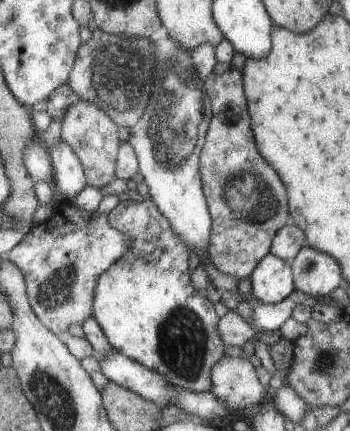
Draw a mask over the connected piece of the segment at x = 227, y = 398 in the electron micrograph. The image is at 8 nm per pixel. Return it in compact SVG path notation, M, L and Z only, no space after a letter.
M226 355L213 369L213 391L216 397L232 410L247 410L260 403L264 393L264 387L258 381L256 367L250 363L248 357L233 358Z

